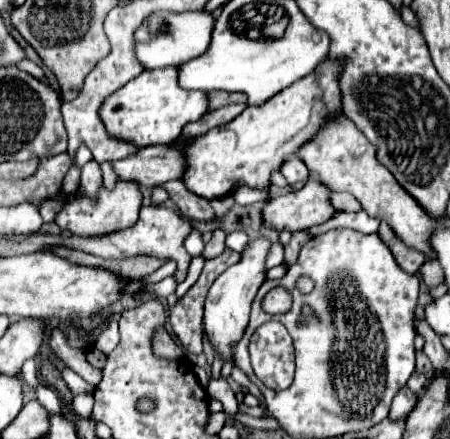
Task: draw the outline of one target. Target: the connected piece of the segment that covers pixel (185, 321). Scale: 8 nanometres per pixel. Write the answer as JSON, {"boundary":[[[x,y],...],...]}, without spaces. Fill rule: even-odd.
{"boundary":[[[225,250],[221,256],[207,260],[205,268],[193,288],[177,300],[175,306],[169,308],[169,322],[173,326],[173,332],[177,334],[179,342],[183,348],[191,354],[201,354],[203,352],[203,302],[205,296],[215,282],[215,278],[225,272],[229,266],[239,262],[239,254],[233,250]]]}

